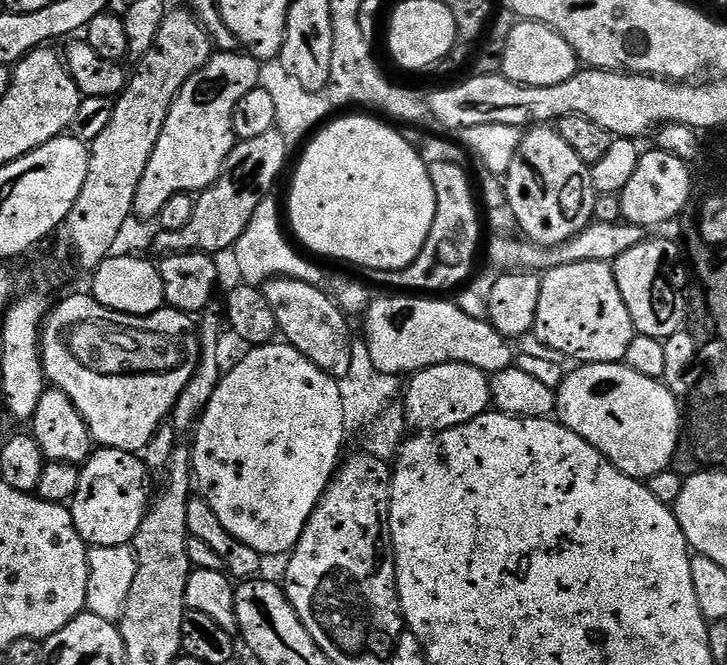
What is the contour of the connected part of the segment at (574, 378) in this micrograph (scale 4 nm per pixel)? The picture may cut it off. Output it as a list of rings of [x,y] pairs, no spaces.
[[[621,362],[618,364],[580,364],[564,381],[561,382],[560,388],[555,389],[556,393],[556,410],[555,415],[561,424],[566,425],[570,430],[574,430],[574,434],[578,434],[578,438],[582,438],[586,442],[590,442],[590,446],[594,446],[594,450],[598,450],[605,458],[614,465],[618,470],[622,470],[622,474],[633,476],[635,480],[647,481],[648,477],[658,474],[659,472],[669,471],[672,459],[676,453],[676,447],[680,441],[680,433],[682,431],[682,408],[678,405],[677,396],[668,389],[664,383],[654,378],[646,378],[646,374],[638,374],[634,370],[630,370],[628,365]]]

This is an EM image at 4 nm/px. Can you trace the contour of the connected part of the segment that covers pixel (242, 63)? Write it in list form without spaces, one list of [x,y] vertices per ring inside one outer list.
[[[239,51],[216,52],[202,70],[184,83],[162,126],[150,166],[146,166],[146,174],[138,182],[138,194],[134,194],[132,203],[137,217],[144,220],[159,217],[162,206],[174,194],[199,194],[221,176],[230,150],[238,143],[232,129],[234,106],[258,86],[260,66],[261,61]]]

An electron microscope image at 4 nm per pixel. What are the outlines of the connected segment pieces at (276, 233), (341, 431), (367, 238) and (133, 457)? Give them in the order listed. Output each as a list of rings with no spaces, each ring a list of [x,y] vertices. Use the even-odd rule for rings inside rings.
[[[266,198],[254,210],[254,218],[250,218],[250,226],[238,238],[235,251],[238,258],[239,269],[242,270],[243,283],[253,286],[262,286],[268,280],[274,280],[278,276],[289,276],[295,280],[301,280],[307,284],[323,285],[324,272],[316,264],[311,264],[307,260],[307,255],[299,256],[292,249],[293,241],[284,237],[285,225],[282,223],[282,208],[272,201],[272,198]]]
[[[286,342],[252,346],[247,351],[248,353],[229,372],[227,369],[221,375],[218,390],[214,390],[214,398],[210,398],[204,415],[201,416],[199,424],[194,429],[196,441],[191,441],[190,444],[192,476],[199,495],[210,506],[210,510],[214,510],[214,514],[218,514],[218,522],[222,522],[222,526],[226,526],[226,530],[235,540],[241,540],[243,544],[259,552],[261,557],[280,555],[283,557],[285,554],[291,553],[296,543],[300,541],[300,536],[308,525],[310,514],[314,514],[318,502],[324,496],[328,484],[335,477],[337,467],[341,463],[340,451],[344,448],[344,436],[346,437],[344,419],[342,418],[342,394],[335,378],[318,370],[318,366],[314,366],[314,362],[310,362],[310,358],[306,358],[297,348]]]
[[[344,116],[341,120],[334,121],[329,128],[318,132],[307,141],[308,149],[305,150],[304,157],[301,158],[300,165],[296,168],[296,177],[292,180],[292,193],[288,196],[288,208],[286,204],[286,220],[290,228],[290,223],[292,223],[292,228],[296,231],[295,239],[297,241],[300,239],[309,248],[309,250],[307,249],[309,253],[317,252],[320,256],[333,256],[336,260],[357,264],[360,268],[373,268],[377,274],[401,272],[403,268],[411,266],[418,258],[426,238],[432,233],[436,213],[434,186],[430,182],[428,165],[424,163],[420,153],[410,146],[410,142],[406,142],[406,138],[399,131],[395,132],[394,129],[387,128],[386,125],[379,124],[378,121],[371,120],[368,116]]]
[[[97,447],[93,451],[80,468],[78,494],[74,494],[74,498],[70,502],[74,526],[85,544],[93,548],[101,548],[102,546],[131,545],[135,541],[138,526],[142,526],[142,518],[150,507],[148,479],[150,479],[150,473],[137,453],[102,447]]]

